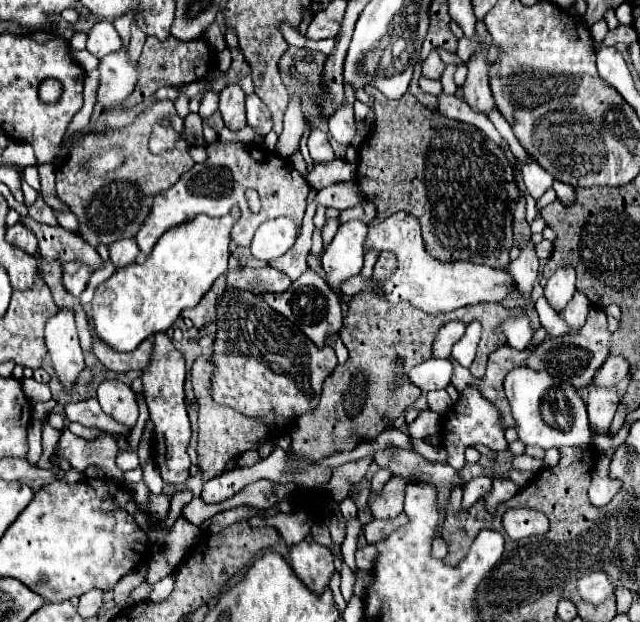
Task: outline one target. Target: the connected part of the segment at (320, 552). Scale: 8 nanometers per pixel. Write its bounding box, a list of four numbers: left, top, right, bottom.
[290,541,336,595]

